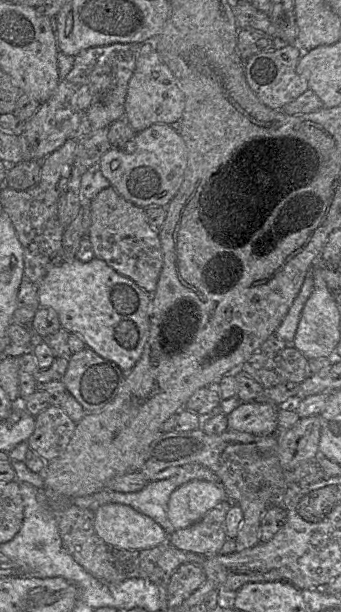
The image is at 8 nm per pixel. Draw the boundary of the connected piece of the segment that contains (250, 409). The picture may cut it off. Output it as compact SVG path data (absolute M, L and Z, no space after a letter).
M242 402L228 416L228 428L256 435L276 434L279 405L269 402Z

